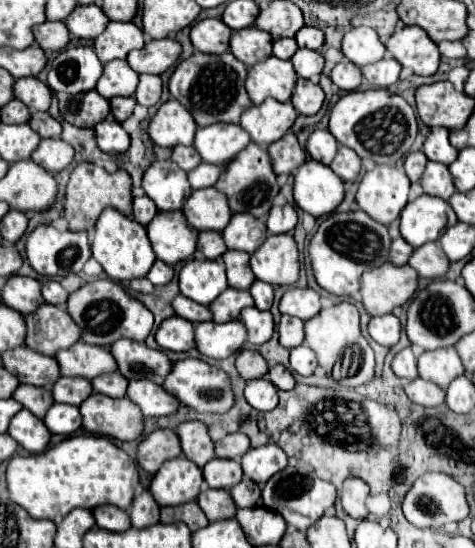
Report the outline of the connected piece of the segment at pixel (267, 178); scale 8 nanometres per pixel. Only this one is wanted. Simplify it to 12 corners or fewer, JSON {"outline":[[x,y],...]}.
{"outline":[[249,142],[215,188],[233,212],[267,216],[279,194],[269,152]]}

